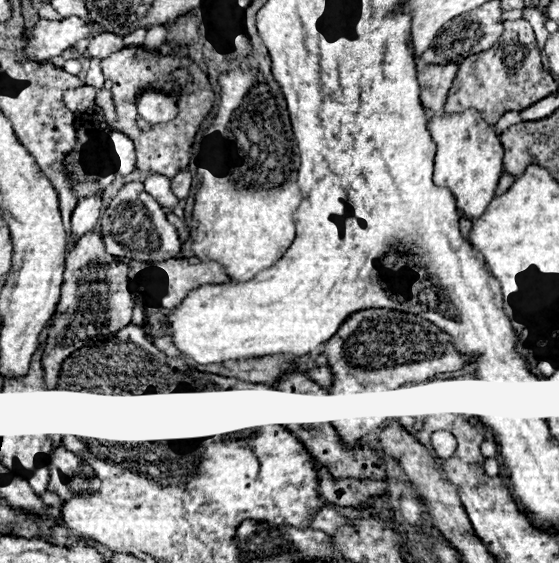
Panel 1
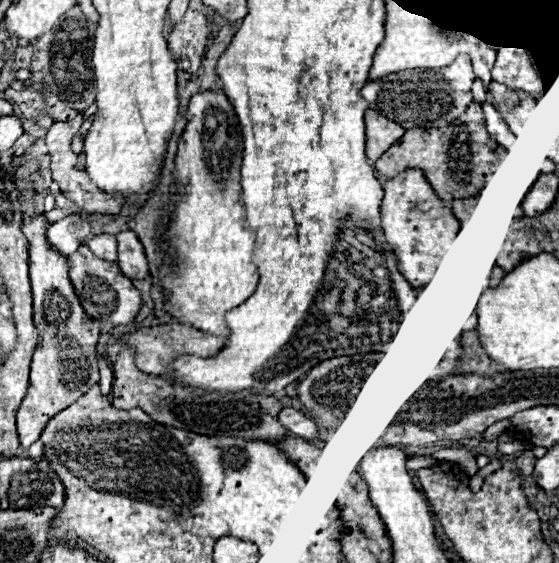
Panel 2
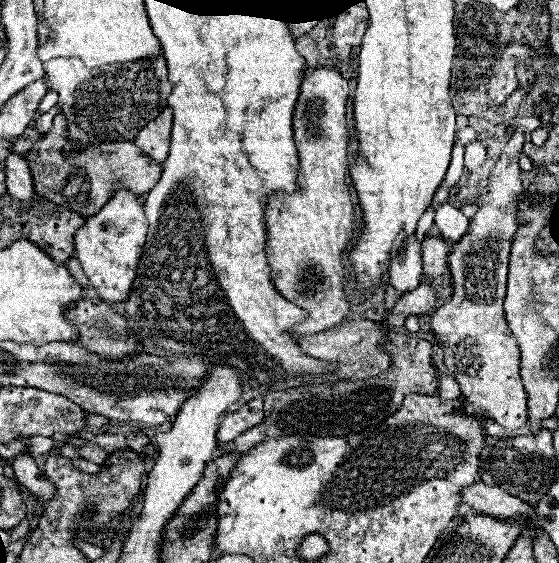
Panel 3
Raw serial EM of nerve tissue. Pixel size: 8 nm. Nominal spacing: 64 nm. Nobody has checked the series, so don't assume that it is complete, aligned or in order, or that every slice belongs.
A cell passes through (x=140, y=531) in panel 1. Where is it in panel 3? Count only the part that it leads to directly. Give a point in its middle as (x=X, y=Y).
(x=381, y=498)

